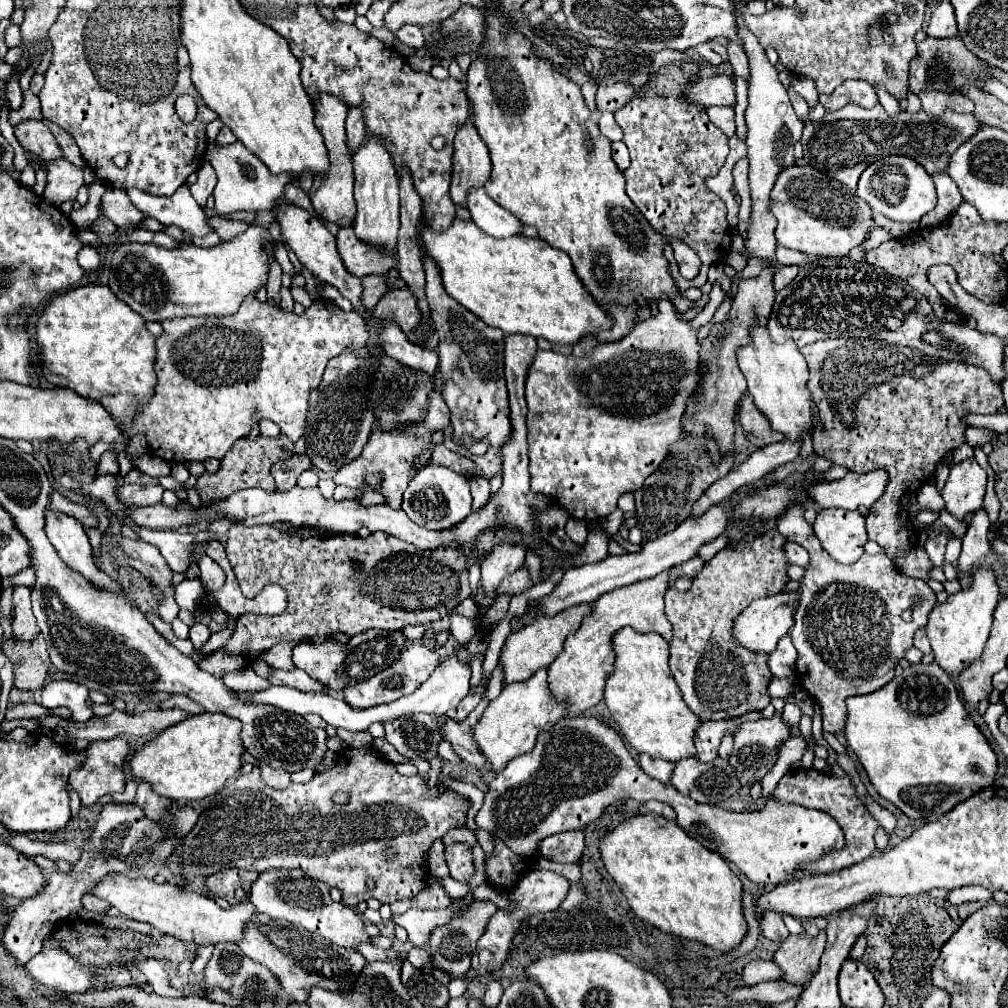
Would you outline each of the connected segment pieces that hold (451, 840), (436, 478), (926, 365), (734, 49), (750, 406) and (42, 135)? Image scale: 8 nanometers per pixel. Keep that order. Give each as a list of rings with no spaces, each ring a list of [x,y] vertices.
[[[456,827],[456,829],[450,829],[450,831],[442,837],[442,843],[444,843],[444,845],[464,843],[466,847],[474,849],[474,845],[476,845],[478,841],[476,841],[476,835],[474,835],[472,829],[468,829],[468,827]]]
[[[428,465],[420,469],[410,481],[408,489],[404,491],[404,501],[402,501],[402,509],[406,511],[410,521],[414,521],[420,527],[438,529],[438,531],[448,529],[460,523],[462,519],[466,519],[466,515],[470,515],[472,511],[470,505],[472,505],[472,497],[470,497],[468,477],[458,475],[442,465]]]
[[[826,339],[826,341],[816,341],[812,345],[806,345],[800,349],[800,353],[804,355],[804,359],[808,361],[808,367],[810,367],[810,381],[808,381],[808,389],[812,391],[812,397],[814,397],[814,403],[818,407],[818,421],[822,425],[822,431],[814,431],[814,451],[816,455],[820,457],[826,457],[828,461],[832,461],[832,465],[842,465],[846,467],[848,471],[856,471],[856,473],[868,473],[868,471],[874,471],[874,469],[884,469],[888,473],[888,485],[886,485],[886,491],[882,495],[882,499],[878,499],[878,503],[874,503],[874,507],[870,509],[870,515],[866,517],[866,529],[868,529],[868,537],[872,541],[876,541],[890,559],[898,557],[904,549],[908,547],[914,547],[916,545],[916,539],[918,539],[918,531],[914,529],[914,525],[910,525],[908,521],[898,521],[900,519],[900,511],[902,511],[902,503],[900,503],[900,497],[902,495],[910,495],[914,491],[918,491],[928,479],[932,479],[936,475],[936,467],[940,461],[944,461],[944,453],[950,453],[954,451],[956,447],[960,447],[964,441],[966,441],[966,423],[964,423],[964,417],[970,415],[970,413],[982,413],[982,415],[990,415],[990,413],[998,413],[998,409],[1004,405],[1002,403],[1002,393],[1000,393],[1000,387],[990,379],[990,375],[986,375],[986,369],[982,367],[972,367],[972,365],[966,365],[966,363],[960,363],[960,361],[946,361],[946,359],[936,359],[936,357],[930,357],[930,355],[922,355],[918,349],[910,349],[910,347],[904,347],[904,345],[890,345],[888,341],[880,341],[880,339]]]
[[[729,41],[728,45],[726,45],[726,49],[728,49],[728,61],[730,61],[732,67],[734,67],[735,76],[743,77],[748,83],[750,69],[743,47],[737,42]]]
[[[746,393],[740,401],[740,409],[738,409],[738,417],[740,417],[740,425],[744,429],[746,439],[756,445],[756,447],[766,447],[770,443],[776,441],[784,441],[782,433],[776,433],[770,429],[770,423],[766,417],[762,417],[762,413],[756,409],[756,405],[752,403],[750,395]]]
[[[26,119],[14,127],[14,135],[30,155],[42,159],[44,163],[62,157],[62,151],[54,135],[48,131],[48,127],[42,121]]]

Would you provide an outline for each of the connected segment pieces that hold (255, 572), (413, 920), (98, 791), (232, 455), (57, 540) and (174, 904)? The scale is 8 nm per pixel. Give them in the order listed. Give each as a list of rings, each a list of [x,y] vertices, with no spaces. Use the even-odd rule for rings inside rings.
[[[232,525],[228,531],[226,555],[232,563],[244,597],[254,599],[266,585],[278,583],[288,593],[288,607],[280,615],[244,613],[238,617],[232,639],[200,663],[202,671],[220,677],[246,667],[250,659],[256,659],[264,649],[270,649],[280,641],[300,641],[302,637],[312,637],[316,643],[322,643],[326,641],[326,635],[334,631],[358,635],[360,631],[368,629],[400,631],[406,625],[428,625],[448,615],[472,593],[466,567],[468,557],[464,555],[462,547],[438,547],[434,551],[424,551],[382,531],[372,533],[370,537],[360,537],[354,533],[332,537],[324,531],[306,527],[294,529],[294,533],[288,535],[276,531],[272,525]],[[324,587],[330,589],[330,593],[322,593]]]
[[[472,901],[462,907],[444,907],[444,909],[408,909],[404,915],[392,915],[394,925],[404,927],[408,931],[410,943],[416,947],[424,947],[430,943],[430,935],[434,929],[444,927],[450,919],[458,919],[470,909]]]
[[[114,737],[110,741],[94,741],[86,749],[86,755],[88,755],[88,759],[86,759],[84,767],[70,773],[70,785],[80,795],[82,805],[92,807],[100,801],[102,795],[110,795],[114,791],[118,791],[118,793],[124,791],[124,787],[126,787],[124,763],[126,763],[126,757],[130,755],[130,745],[124,737]]]
[[[282,433],[278,437],[258,435],[256,439],[238,439],[238,443],[234,443],[234,447],[224,455],[222,465],[216,473],[204,473],[202,477],[198,477],[196,489],[202,497],[202,503],[212,503],[216,499],[224,499],[226,495],[232,495],[240,489],[250,489],[250,487],[260,487],[268,493],[276,491],[276,483],[270,473],[270,467],[278,461],[290,459],[292,455],[294,455],[294,443]]]
[[[46,509],[44,531],[68,567],[82,573],[98,589],[102,587],[104,591],[110,591],[110,593],[124,593],[116,581],[112,581],[106,573],[96,569],[92,561],[92,547],[88,543],[86,531],[80,525],[80,521],[76,521],[66,513]]]
[[[106,875],[106,879],[96,883],[88,893],[108,901],[124,917],[146,921],[166,935],[174,935],[180,941],[196,941],[198,945],[202,943],[218,945],[224,941],[238,941],[244,935],[246,923],[254,917],[252,903],[220,909],[212,899],[202,897],[194,891],[178,889],[176,885],[170,883],[160,885],[152,879],[130,879],[128,875]]]

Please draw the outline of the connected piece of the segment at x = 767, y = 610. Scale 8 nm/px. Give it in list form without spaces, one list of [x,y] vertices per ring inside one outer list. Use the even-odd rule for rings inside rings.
[[[796,591],[778,593],[774,597],[764,597],[764,599],[752,601],[734,621],[734,631],[732,631],[734,641],[754,653],[772,653],[776,649],[778,639],[784,637],[788,633],[788,629],[792,627],[798,601],[800,601],[800,593],[796,593]]]

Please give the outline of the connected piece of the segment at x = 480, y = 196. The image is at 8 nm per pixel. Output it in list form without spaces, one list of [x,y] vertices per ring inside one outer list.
[[[474,189],[468,193],[468,209],[472,213],[472,221],[486,235],[492,235],[496,239],[522,235],[524,223],[520,223],[518,217],[500,207],[494,199],[490,199],[484,189]]]

